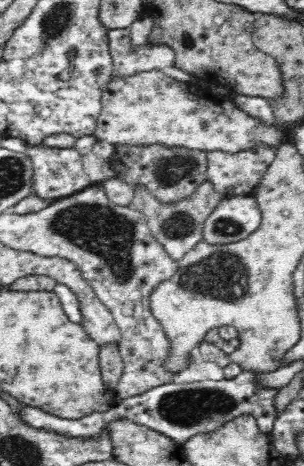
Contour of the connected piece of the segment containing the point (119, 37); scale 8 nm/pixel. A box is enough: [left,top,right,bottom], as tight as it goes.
[109,28,200,83]

